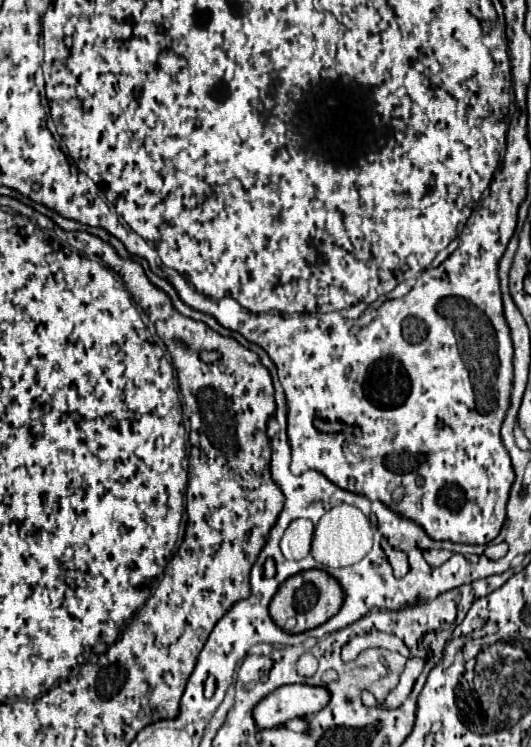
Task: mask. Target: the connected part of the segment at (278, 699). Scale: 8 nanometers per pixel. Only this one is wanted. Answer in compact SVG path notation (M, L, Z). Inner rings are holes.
M287 684L271 692L257 704L253 716L259 728L283 726L287 720L315 714L329 704L329 690L325 686Z

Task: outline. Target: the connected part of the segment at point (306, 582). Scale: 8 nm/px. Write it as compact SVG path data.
M303 570L291 578L287 578L277 594L273 596L271 604L269 604L269 612L271 612L271 618L273 622L283 628L285 626L285 620L287 618L297 618L297 626L295 626L295 634L299 632L305 632L305 630L311 630L311 628L317 628L321 626L323 622L327 622L331 616L335 616L339 612L339 608L343 606L343 600L345 600L345 592L341 588L341 584L329 576L325 570Z

